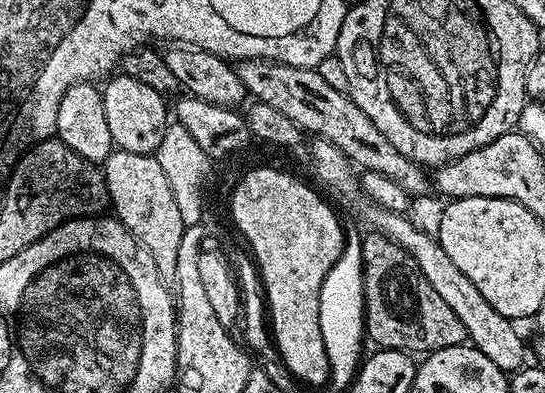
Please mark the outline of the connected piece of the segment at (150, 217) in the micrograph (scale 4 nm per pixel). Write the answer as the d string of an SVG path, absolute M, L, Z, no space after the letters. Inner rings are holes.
M115 149L105 158L103 174L111 211L117 222L132 233L140 247L151 253L163 282L176 284L175 265L179 262L179 244L187 224L183 221L183 213L179 213L179 204L175 201L175 193L171 193L171 181L167 181L163 165L159 165L156 155Z

